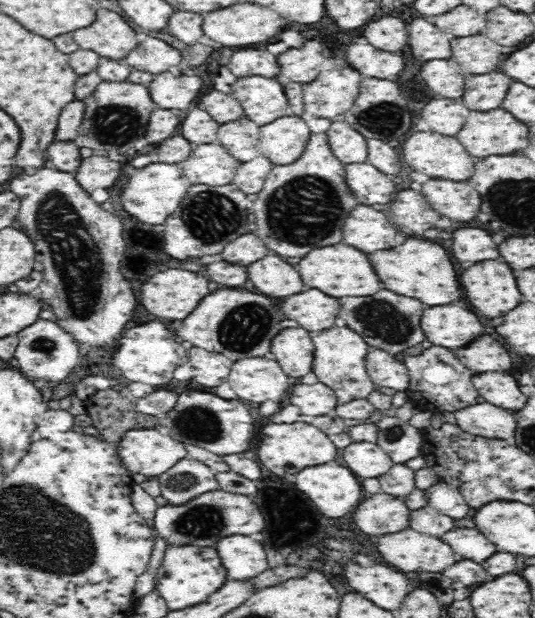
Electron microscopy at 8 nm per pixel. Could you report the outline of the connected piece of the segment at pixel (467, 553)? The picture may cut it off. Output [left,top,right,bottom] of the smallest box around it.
[441,527,498,564]

